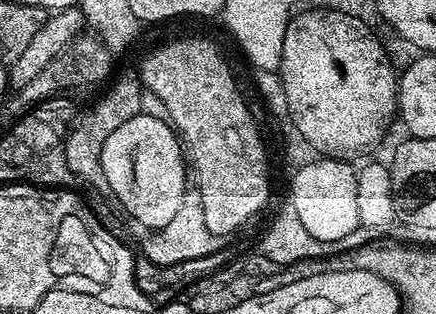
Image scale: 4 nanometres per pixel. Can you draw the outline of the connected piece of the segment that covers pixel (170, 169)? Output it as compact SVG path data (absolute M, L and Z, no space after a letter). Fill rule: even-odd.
M158 120L124 122L126 128L116 126L116 131L104 142L102 169L104 178L114 184L118 196L130 204L134 216L146 220L146 224L166 224L178 208L178 196L182 196L182 164L178 164L178 148L174 148L174 136L158 124Z

